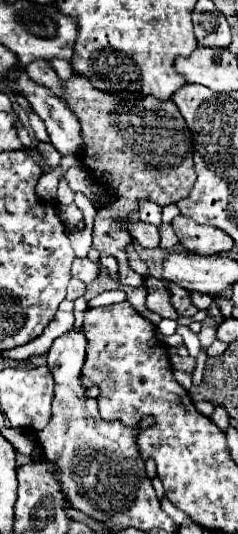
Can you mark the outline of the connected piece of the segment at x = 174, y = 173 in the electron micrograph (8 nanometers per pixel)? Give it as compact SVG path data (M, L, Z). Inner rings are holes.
M34 61L26 67L30 79L62 97L82 127L82 153L80 161L92 179L100 181L108 193L108 203L96 209L92 249L116 257L120 279L126 285L142 285L142 275L132 271L128 261L128 245L132 243L126 223L136 217L140 201L154 201L170 205L184 199L194 181L192 165L192 139L184 117L172 99L160 101L152 95L122 97L118 93L96 89L84 75L72 73L62 81L48 61Z

